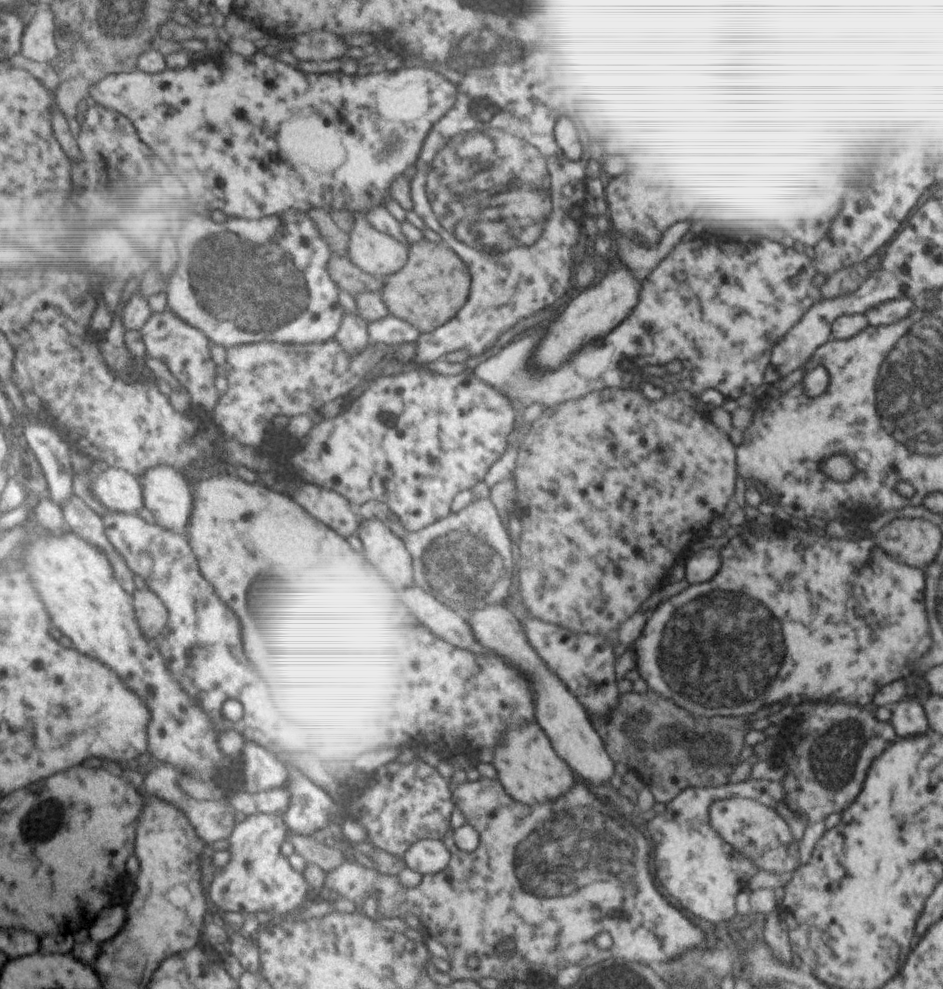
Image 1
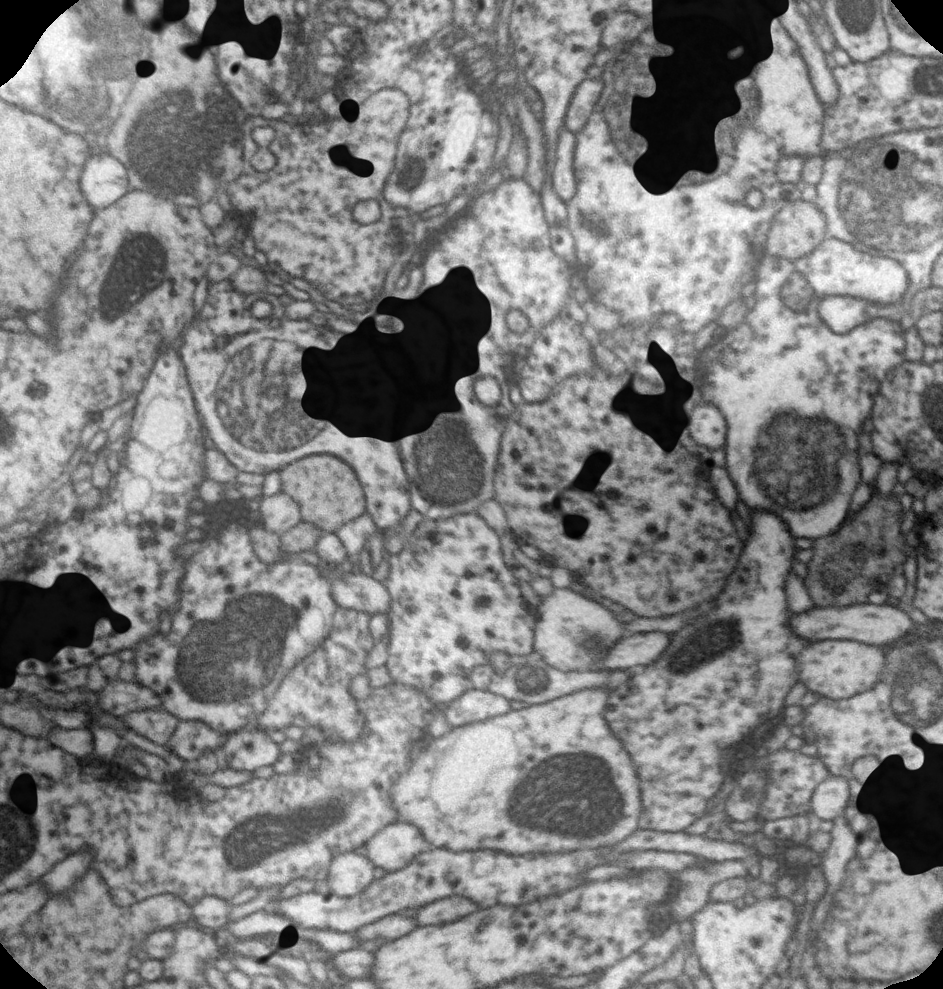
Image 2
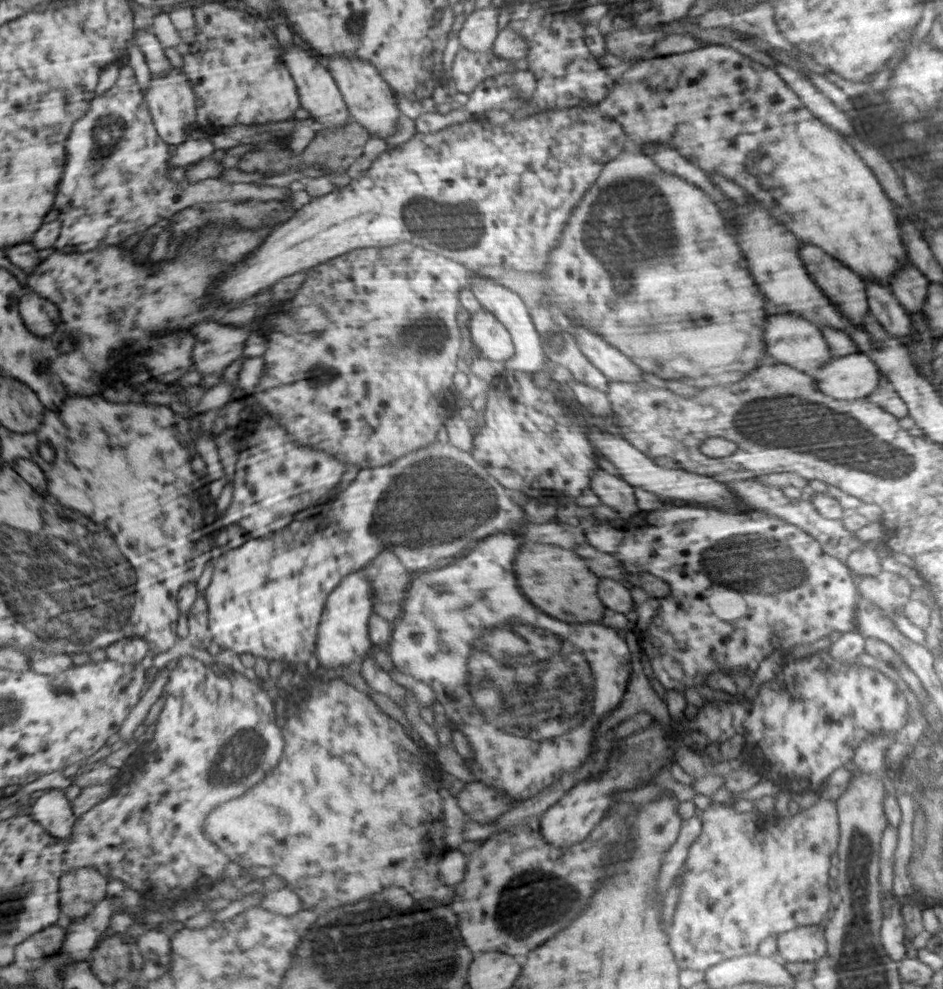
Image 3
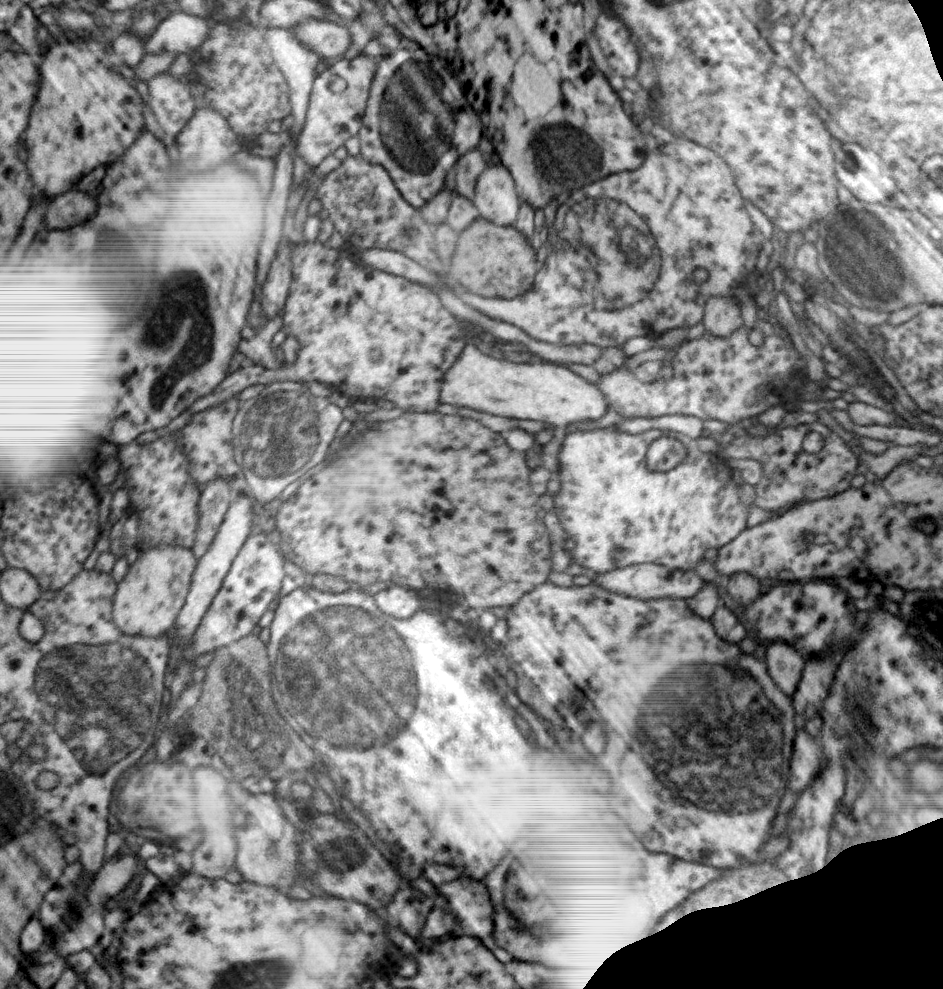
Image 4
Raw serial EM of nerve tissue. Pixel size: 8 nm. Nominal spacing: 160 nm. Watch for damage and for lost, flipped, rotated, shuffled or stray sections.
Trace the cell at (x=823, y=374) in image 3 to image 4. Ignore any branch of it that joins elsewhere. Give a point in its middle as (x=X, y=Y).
(x=172, y=102)

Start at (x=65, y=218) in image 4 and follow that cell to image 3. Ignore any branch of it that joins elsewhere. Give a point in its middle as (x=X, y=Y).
(x=848, y=292)

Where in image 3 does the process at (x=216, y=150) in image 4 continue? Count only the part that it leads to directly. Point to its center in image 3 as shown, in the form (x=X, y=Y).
(x=796, y=343)

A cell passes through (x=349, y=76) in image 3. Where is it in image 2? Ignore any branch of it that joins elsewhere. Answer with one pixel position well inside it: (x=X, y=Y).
(x=839, y=669)

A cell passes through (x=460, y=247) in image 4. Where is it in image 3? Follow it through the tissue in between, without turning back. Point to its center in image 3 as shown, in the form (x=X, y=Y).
(x=557, y=580)

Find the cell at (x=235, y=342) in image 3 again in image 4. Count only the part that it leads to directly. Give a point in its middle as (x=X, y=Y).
(x=403, y=601)

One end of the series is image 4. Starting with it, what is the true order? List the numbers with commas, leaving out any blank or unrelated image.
4, 1, 2, 3

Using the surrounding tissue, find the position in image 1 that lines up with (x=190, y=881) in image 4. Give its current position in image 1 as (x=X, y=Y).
(x=783, y=884)

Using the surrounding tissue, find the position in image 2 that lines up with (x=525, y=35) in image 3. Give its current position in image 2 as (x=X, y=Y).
(x=793, y=830)

